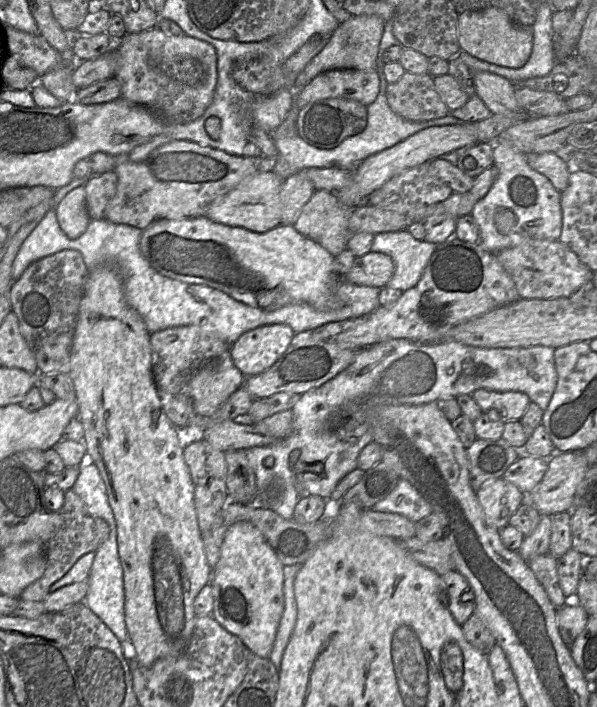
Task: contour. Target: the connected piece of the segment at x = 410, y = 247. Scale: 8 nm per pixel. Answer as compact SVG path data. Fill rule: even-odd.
M404 229L375 234L371 252L380 252L392 258L395 271L386 287L404 292L418 283L436 247L437 244L416 240Z

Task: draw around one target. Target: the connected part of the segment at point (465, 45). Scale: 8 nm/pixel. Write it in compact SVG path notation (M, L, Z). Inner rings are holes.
M496 7L460 13L457 36L460 50L478 59L508 68L524 66L530 58L533 47L531 27L514 23L503 10Z

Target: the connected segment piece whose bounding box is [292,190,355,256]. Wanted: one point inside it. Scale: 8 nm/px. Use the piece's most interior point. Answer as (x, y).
(324, 219)

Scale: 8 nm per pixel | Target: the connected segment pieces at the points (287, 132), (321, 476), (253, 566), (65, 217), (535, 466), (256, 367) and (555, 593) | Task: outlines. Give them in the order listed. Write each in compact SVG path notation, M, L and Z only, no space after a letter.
M392 19L385 22L383 34L378 48L376 59L376 71L379 76L380 89L374 102L367 106L367 124L363 131L344 139L338 146L332 149L320 149L306 143L297 133L296 120L300 109L292 106L282 124L270 132L271 139L277 147L279 155L289 164L290 175L306 168L340 168L343 170L353 170L360 162L368 156L393 147L410 136L430 127L457 125L461 121L451 114L445 117L426 120L409 121L395 114L389 107L386 99L386 87L388 85L384 73L382 62L383 52L393 45L400 45L392 31Z
M390 339L383 342L373 344L371 346L358 350L353 362L342 372L337 374L322 386L312 389L300 396L295 397L290 410L293 414L293 429L290 435L277 440L275 443L267 446L257 446L246 449L245 455L255 473L256 479L256 495L252 501L252 506L259 506L269 509L279 514L284 519L292 519L294 509L298 501L302 497L321 496L329 499L333 490L339 481L349 472L357 468L357 460L361 450L373 441L372 429L372 411L380 406L387 405L423 405L431 402L437 402L441 399L457 398L459 395L471 395L477 389L486 389L490 391L517 391L525 393L531 402L536 403L543 411L547 409L552 395L557 385L557 371L554 361L554 348L546 346L517 347L517 348L480 348L465 345L455 341L420 343L407 339Z
M239 521L231 525L221 546L220 559L211 570L214 596L213 618L228 632L239 637L248 649L264 658L270 658L285 608L284 565L266 541L262 532L253 524Z
M84 185L72 189L53 209L62 231L70 238L79 238L92 220L86 209Z
M522 453L501 478L514 484L525 495L528 495L537 487L546 471L547 459Z
M286 324L254 328L231 345L232 360L245 377L260 374L286 352L294 335L292 328Z
M548 552L533 558L528 565L552 604L559 609L565 605L565 596L559 584L557 563L558 560Z

